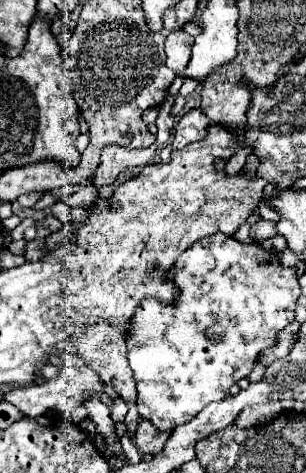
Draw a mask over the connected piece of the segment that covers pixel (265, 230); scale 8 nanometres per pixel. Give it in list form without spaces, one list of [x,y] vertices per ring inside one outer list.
[[[260,218],[256,224],[252,224],[252,236],[254,236],[254,240],[258,240],[258,242],[276,236],[276,226],[274,226],[274,222]]]

